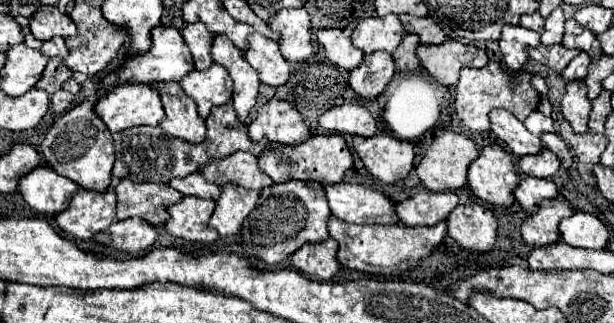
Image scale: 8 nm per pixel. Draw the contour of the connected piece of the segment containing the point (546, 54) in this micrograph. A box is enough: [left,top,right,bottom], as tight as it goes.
[526,43,580,71]

